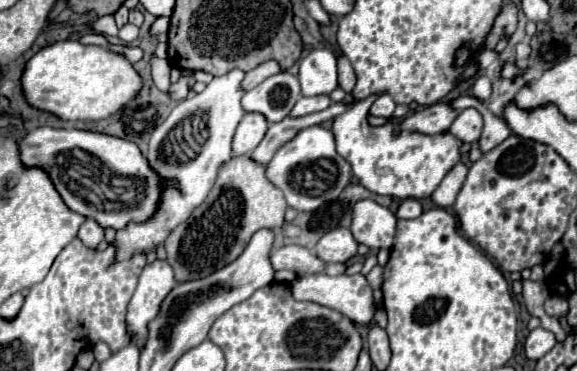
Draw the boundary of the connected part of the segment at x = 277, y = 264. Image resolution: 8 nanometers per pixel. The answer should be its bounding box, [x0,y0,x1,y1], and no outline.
[271,245,325,275]

